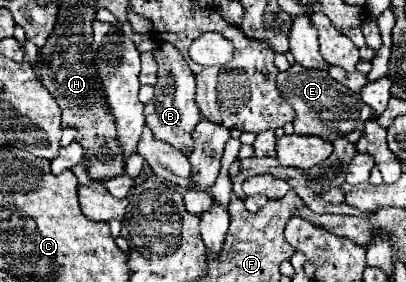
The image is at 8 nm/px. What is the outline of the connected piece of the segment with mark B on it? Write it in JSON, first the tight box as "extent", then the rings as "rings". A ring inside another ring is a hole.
{"extent":[145,43,201,155],"rings":[[[157,43],[157,47],[153,49],[153,55],[159,63],[159,79],[157,79],[157,85],[155,85],[153,99],[145,105],[147,125],[151,127],[151,131],[155,133],[157,139],[161,139],[161,141],[173,145],[177,151],[189,155],[191,149],[193,149],[191,133],[193,133],[195,125],[201,121],[199,107],[193,99],[195,97],[193,73],[189,71],[187,61],[169,43]]]}

